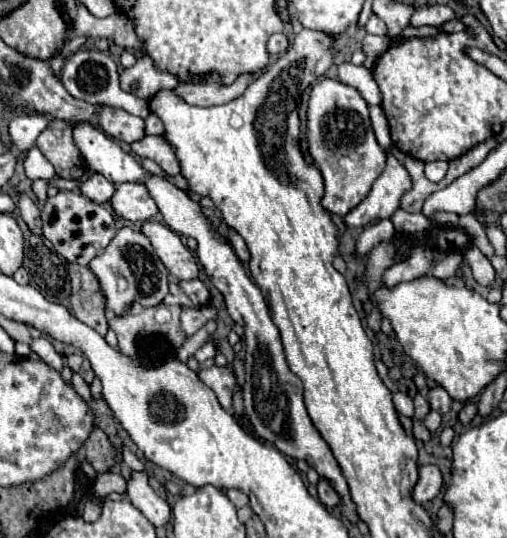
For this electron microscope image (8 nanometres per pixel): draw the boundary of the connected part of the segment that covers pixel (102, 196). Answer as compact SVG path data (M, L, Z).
M92 173L86 181L80 183L80 191L94 203L108 203L114 193L114 185L102 173Z

